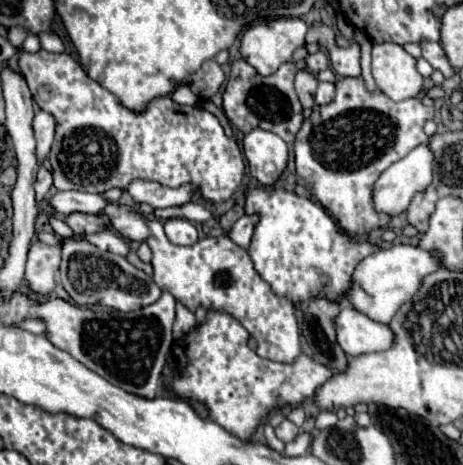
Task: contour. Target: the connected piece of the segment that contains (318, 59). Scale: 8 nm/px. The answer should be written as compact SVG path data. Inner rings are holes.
M320 48L316 54L310 54L310 56L306 58L306 66L308 66L308 70L310 70L312 74L318 74L318 72L326 70L326 68L328 68L328 54Z

